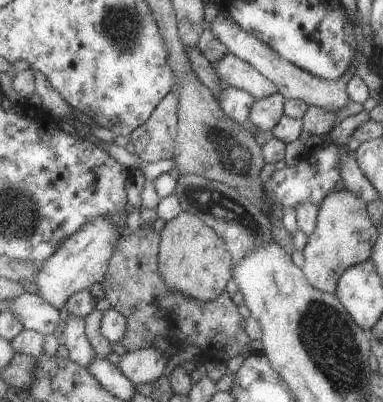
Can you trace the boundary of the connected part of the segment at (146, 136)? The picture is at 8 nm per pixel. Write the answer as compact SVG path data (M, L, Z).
M177 94L165 95L157 103L149 118L128 135L135 154L143 163L171 159L174 155L177 107Z

